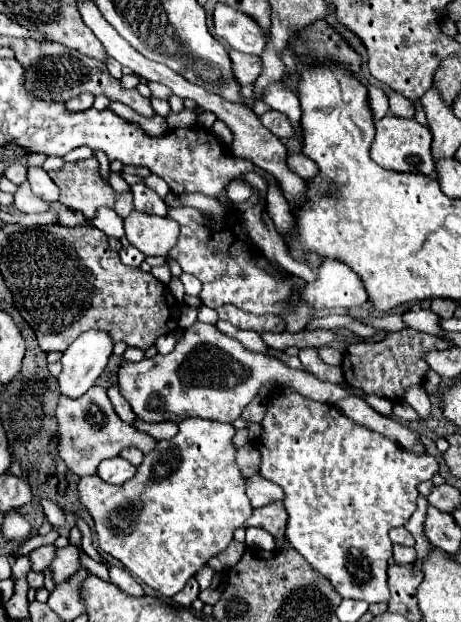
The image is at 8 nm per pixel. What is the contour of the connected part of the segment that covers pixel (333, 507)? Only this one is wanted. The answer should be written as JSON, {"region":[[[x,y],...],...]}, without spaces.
{"region":[[[279,386],[267,404],[261,428],[257,440],[257,450],[261,452],[259,474],[285,492],[283,506],[289,516],[285,526],[287,544],[293,546],[313,570],[325,576],[343,598],[365,600],[369,604],[387,602],[387,562],[393,556],[393,544],[387,532],[393,526],[403,526],[411,518],[417,508],[417,484],[437,474],[437,460],[431,454],[411,454],[387,436],[355,424],[333,404],[313,402],[291,386]]]}

